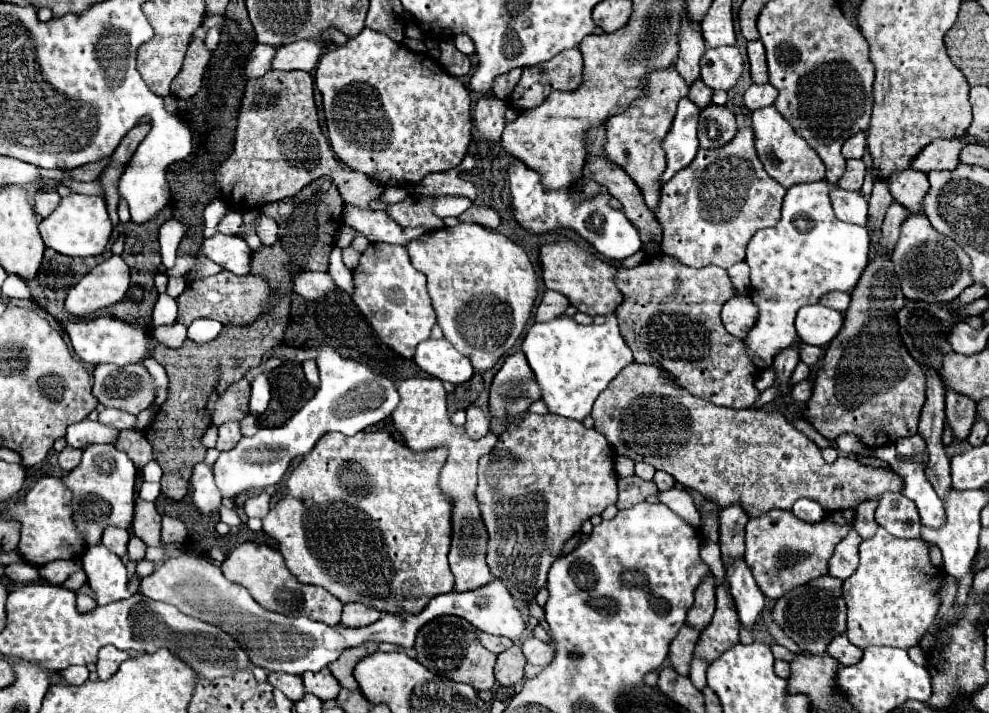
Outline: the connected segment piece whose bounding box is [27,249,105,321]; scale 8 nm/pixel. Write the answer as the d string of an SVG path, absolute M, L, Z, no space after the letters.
M45 249L45 257L37 279L27 281L33 297L39 305L51 313L57 321L71 319L65 311L65 297L85 273L89 273L105 257L67 257L53 249Z

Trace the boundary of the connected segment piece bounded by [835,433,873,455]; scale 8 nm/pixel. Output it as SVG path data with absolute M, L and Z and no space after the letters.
M849 433L837 437L835 445L837 445L837 449L839 449L841 453L845 453L845 455L849 455L849 453L859 453L859 451L869 451L869 453L873 453L873 449L869 449L869 447L865 447L865 445L859 445L859 441L853 439Z

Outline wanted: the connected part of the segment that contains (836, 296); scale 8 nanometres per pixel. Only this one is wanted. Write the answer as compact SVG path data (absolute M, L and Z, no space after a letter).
M833 291L833 293L825 295L825 297L823 297L819 303L821 303L821 305L825 305L825 307L831 307L831 309L837 309L837 311L845 313L845 311L847 311L847 307L849 307L849 301L851 301L849 293Z

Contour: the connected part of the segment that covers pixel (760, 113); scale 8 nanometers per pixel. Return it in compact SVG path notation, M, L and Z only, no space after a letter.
M765 107L753 111L753 133L755 133L755 149L765 167L765 171L777 179L785 189L797 183L811 183L825 179L825 165L819 155L809 147L805 139L801 139L793 127L783 119L783 115L775 107Z

